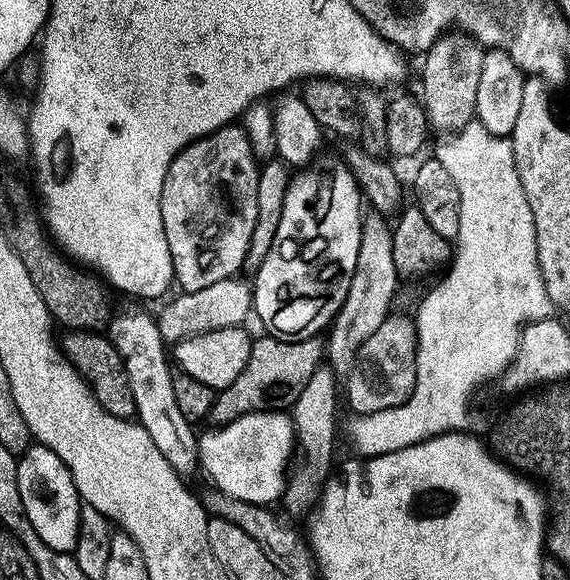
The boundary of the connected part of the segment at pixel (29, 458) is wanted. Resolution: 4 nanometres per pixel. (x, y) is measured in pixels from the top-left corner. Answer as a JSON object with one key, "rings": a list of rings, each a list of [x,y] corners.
{"rings":[[[32,444],[23,454],[19,455],[18,492],[22,496],[22,508],[28,523],[38,532],[38,536],[51,550],[59,554],[75,551],[76,541],[80,535],[80,493],[76,491],[74,480],[58,460],[50,448],[39,444]]]}

